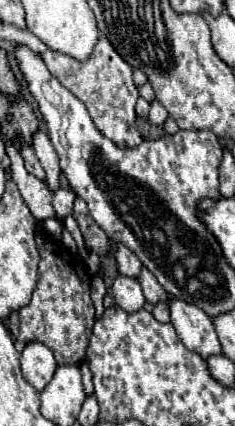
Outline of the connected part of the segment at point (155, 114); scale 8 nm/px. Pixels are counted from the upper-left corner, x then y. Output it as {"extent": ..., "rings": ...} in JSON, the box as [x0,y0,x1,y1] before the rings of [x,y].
{"extent":[148,100,168,126],"rings":[[[154,100],[154,102],[152,102],[152,108],[150,108],[150,116],[148,116],[148,120],[150,120],[152,124],[164,126],[166,118],[168,118],[168,112],[164,110],[164,106],[162,106],[158,100]]]}

